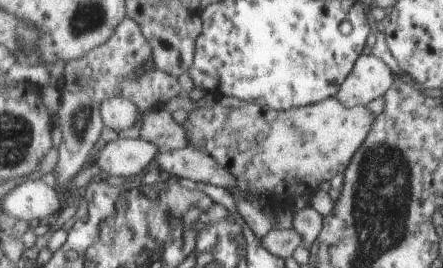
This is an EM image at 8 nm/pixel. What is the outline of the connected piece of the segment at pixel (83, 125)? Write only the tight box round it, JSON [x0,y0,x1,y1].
[50,17,183,189]

